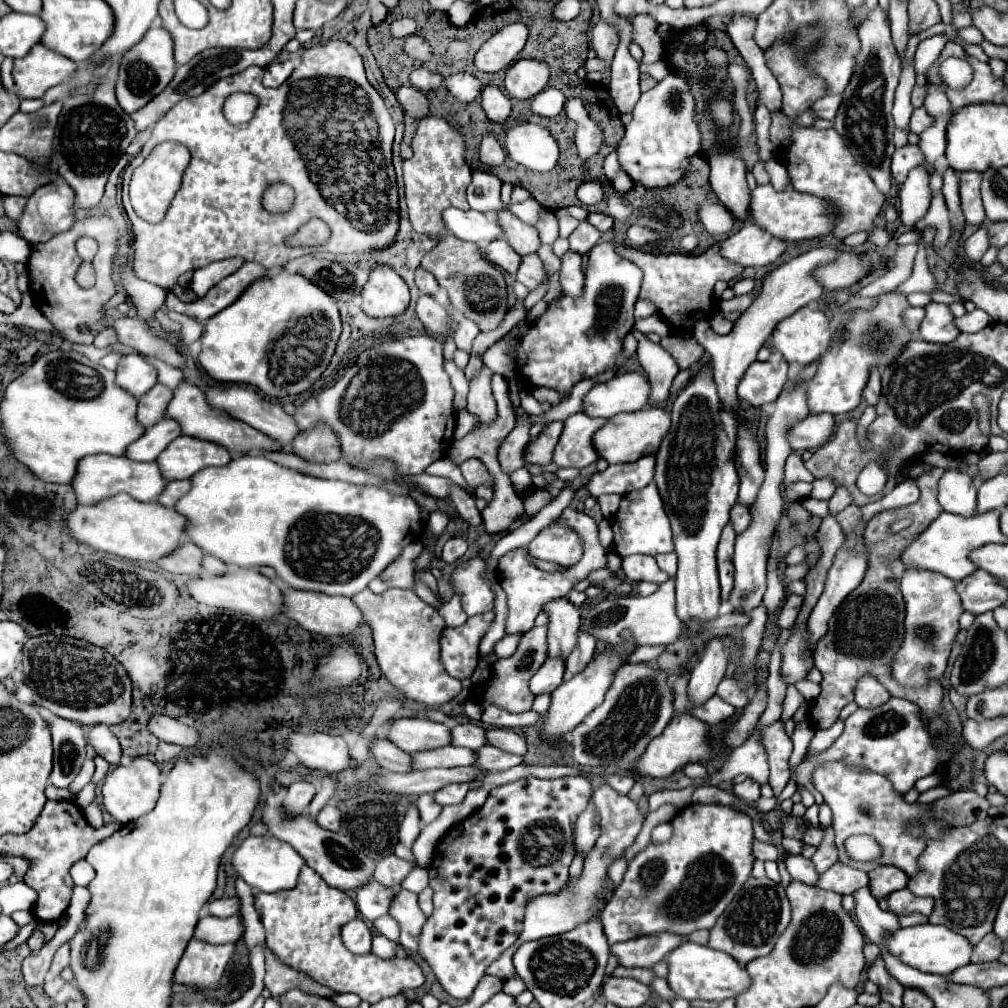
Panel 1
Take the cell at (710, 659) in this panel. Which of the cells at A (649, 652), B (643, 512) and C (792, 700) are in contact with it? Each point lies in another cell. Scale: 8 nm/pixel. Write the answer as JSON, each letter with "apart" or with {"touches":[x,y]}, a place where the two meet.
{"A":"apart","B":"apart","C":"apart"}

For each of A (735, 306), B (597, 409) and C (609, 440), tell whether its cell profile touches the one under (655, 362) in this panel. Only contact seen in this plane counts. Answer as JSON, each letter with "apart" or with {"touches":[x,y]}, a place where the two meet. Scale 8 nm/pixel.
{"A":"apart","B":{"touches":[649,389]},"C":{"touches":[658,407]}}

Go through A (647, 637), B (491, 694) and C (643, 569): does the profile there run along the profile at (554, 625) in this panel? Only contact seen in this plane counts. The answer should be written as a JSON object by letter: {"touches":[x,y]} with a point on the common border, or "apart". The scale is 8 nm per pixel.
{"A":{"touches":[582,617]},"B":{"touches":[547,641]},"C":"apart"}

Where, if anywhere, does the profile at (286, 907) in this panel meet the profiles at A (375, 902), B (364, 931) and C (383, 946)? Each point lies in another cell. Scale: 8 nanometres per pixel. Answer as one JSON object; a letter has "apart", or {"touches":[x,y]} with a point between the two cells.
{"A":{"touches":[357,908]},"B":{"touches":[343,942]},"C":{"touches":[381,956]}}

